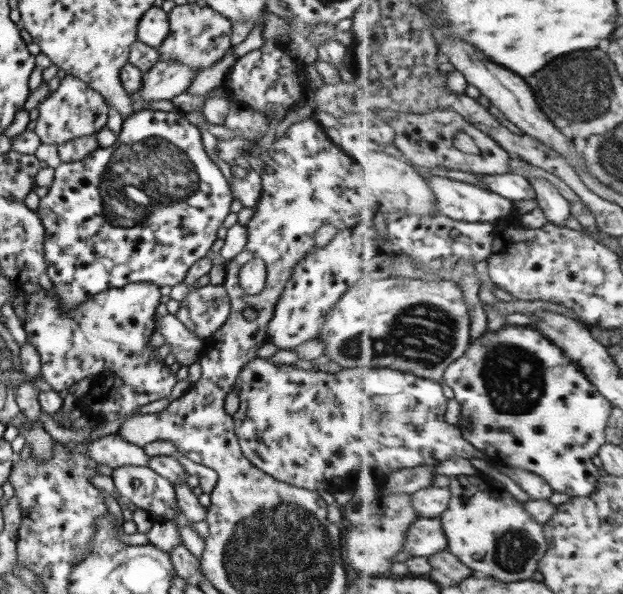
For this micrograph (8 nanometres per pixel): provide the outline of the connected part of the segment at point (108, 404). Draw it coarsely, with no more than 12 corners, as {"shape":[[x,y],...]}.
{"shape":[[160,286],[61,309],[26,295],[40,376],[97,384],[100,422],[134,417],[178,378],[148,345]]}

